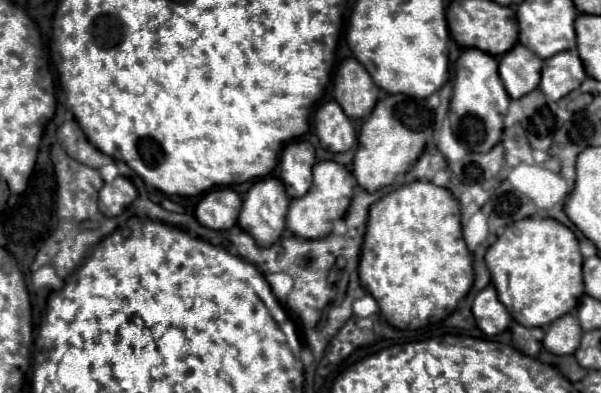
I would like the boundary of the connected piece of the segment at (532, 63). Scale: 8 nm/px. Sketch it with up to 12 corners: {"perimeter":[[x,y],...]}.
{"perimeter":[[524,45],[500,57],[500,79],[512,99],[540,83],[542,59]]}

